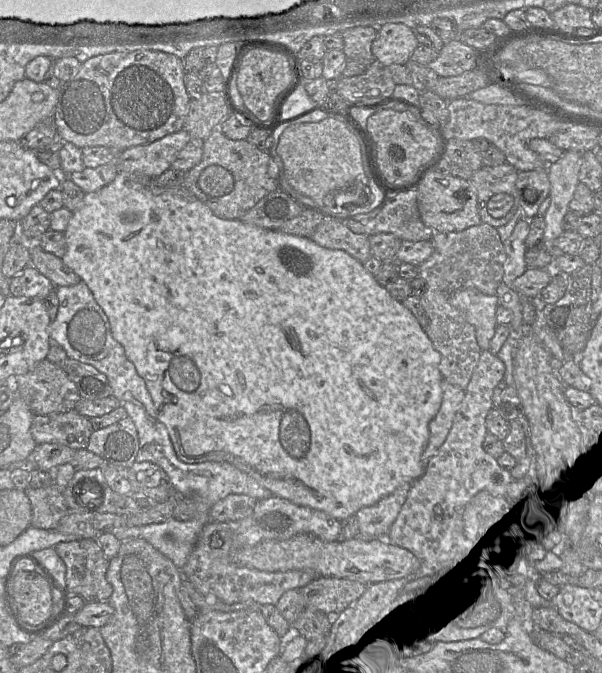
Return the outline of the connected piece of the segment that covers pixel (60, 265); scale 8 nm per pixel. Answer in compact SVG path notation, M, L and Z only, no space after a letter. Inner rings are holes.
M40 246L31 247L30 254L31 265L48 278L55 287L72 286L81 280L59 257L44 251Z

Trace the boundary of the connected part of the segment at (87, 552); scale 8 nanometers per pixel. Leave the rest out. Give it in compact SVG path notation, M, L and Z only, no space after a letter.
M95 539L62 542L54 547L66 566L66 590L89 602L109 601L113 588L107 580L109 561Z

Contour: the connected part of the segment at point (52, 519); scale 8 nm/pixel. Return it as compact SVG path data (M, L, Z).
M54 484L45 488L29 487L26 490L32 507L31 526L46 530L58 527L70 512L62 491Z

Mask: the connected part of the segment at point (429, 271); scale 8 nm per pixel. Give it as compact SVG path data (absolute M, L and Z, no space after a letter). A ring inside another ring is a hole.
M485 223L462 231L434 232L431 241L434 247L432 254L418 266L418 275L424 280L424 291L419 298L429 319L426 334L441 355L439 371L443 379L466 390L482 350L474 327L450 304L449 296L464 288L495 295L502 283L506 253L497 229Z

